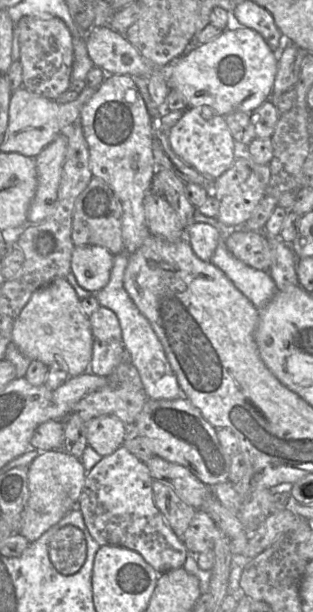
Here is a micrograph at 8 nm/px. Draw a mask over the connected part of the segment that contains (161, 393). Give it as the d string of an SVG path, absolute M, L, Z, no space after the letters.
M126 252L114 255L108 284L92 294L95 294L100 306L110 309L117 316L125 350L131 356L130 362L139 372L147 397L153 400L175 400L186 397L150 322L139 311L124 288L124 272L128 265L128 256Z

